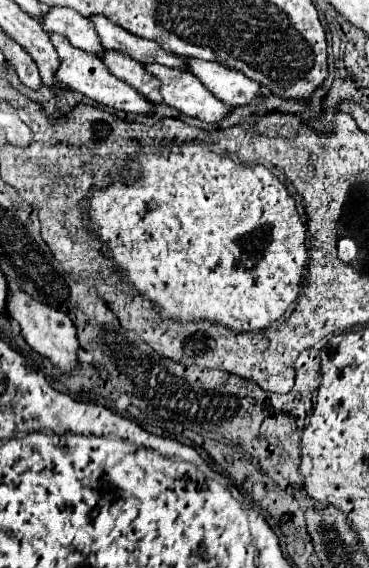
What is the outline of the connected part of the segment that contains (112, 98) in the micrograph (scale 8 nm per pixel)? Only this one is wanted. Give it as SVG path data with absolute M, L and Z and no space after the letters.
M51 34L51 40L53 40L53 46L55 46L59 60L61 60L59 68L55 70L59 84L81 92L99 104L105 104L105 106L111 106L111 108L117 108L123 112L133 112L133 114L151 114L153 112L151 102L145 96L141 96L135 88L131 88L129 84L125 84L123 80L119 80L111 72L107 72L105 64L101 64L97 54L89 54L85 50L79 50L79 48L71 46L69 40L65 40L63 36L57 36L57 34Z

